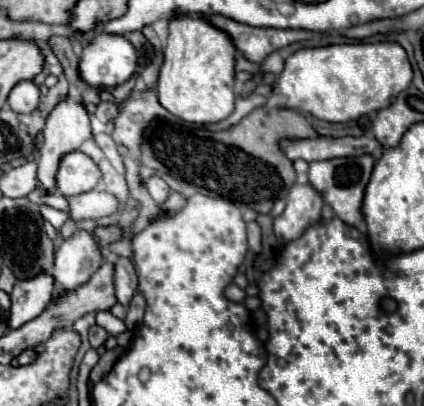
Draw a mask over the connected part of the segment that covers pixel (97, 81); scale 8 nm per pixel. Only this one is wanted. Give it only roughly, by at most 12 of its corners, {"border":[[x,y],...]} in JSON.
{"border":[[97,34],[81,76],[97,88],[123,84],[137,52],[121,34]]}

